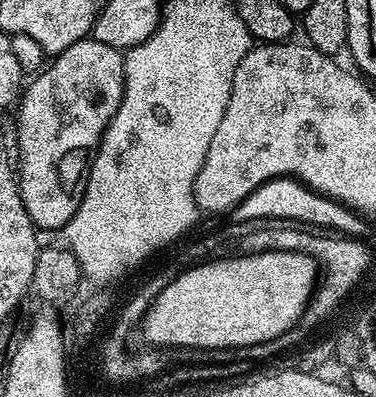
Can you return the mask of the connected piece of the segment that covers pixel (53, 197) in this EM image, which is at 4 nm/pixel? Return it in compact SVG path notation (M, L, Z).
M88 37L69 45L69 49L54 56L43 70L26 84L21 95L23 120L19 123L17 178L25 213L29 213L36 228L43 230L44 227L47 231L58 232L83 204L87 178L91 175L91 161L123 100L124 58L124 52L120 48L110 47L94 37Z

